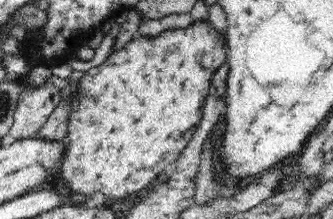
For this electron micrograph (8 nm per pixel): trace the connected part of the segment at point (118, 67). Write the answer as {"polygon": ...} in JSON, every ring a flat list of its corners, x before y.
{"polygon":[[195,20,192,25,186,29,167,30,159,34,156,38,143,38,141,36,135,37,130,42,127,42,120,50,112,51,97,67,88,69,83,73,76,84,74,84,74,92,72,98,69,99,69,117,67,117,67,135,65,137,65,154,62,158,60,173,58,177,63,180,65,186,69,188,71,193,77,195,91,195,91,193,100,193,107,198,108,203,115,202,133,196,137,192,145,189,151,184,167,165,171,165,180,157,181,151,190,142,192,135,195,133,199,121,201,121,203,103,207,99,207,93,211,89,211,77,213,73,221,67,221,63,226,61,225,40,223,36,205,20]]}

